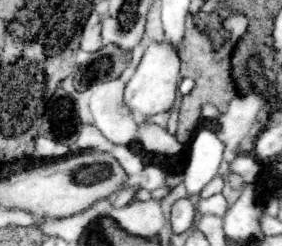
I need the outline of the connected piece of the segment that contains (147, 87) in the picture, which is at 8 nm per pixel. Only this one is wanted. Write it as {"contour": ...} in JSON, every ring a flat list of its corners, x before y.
{"contour":[[150,43,136,73,126,85,124,91,124,107,136,121,146,121,150,115,168,111,176,101,176,85,178,85,178,69,180,59,166,43]]}

